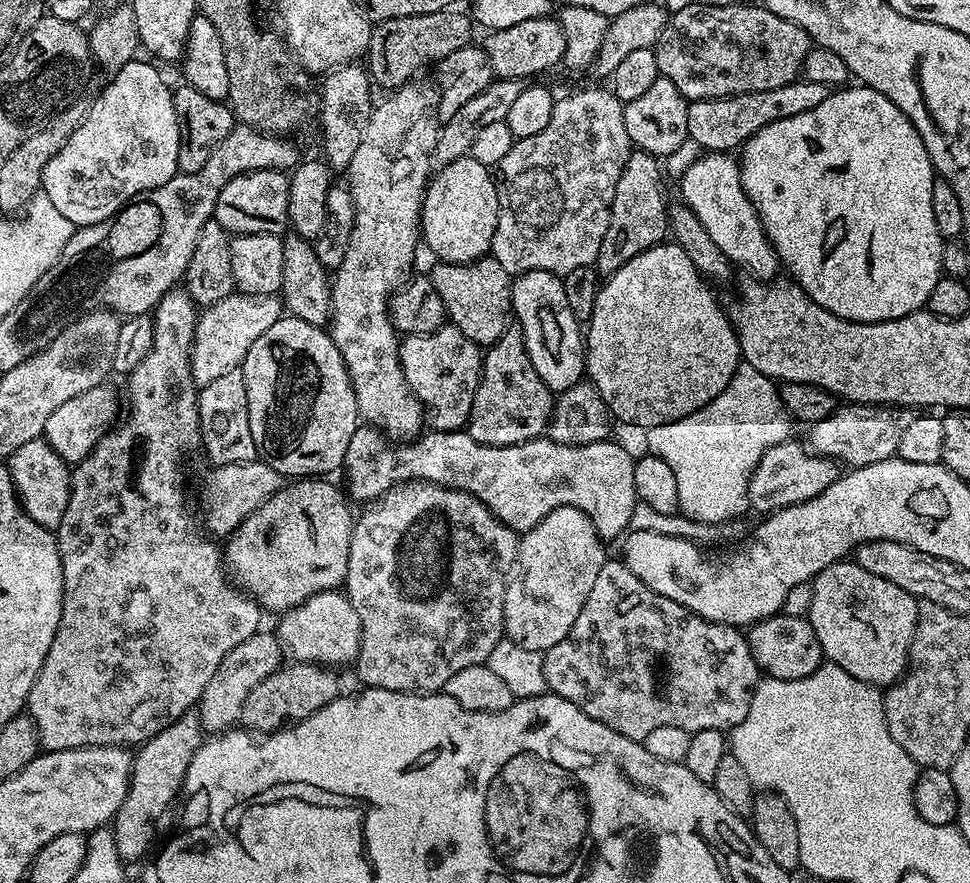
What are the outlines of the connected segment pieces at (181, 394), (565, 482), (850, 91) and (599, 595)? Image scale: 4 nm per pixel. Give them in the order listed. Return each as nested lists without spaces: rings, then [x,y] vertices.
[[[173,290],[160,299],[154,309],[152,349],[146,354],[144,361],[127,377],[128,421],[125,424],[117,423],[115,427],[105,432],[96,443],[96,449],[71,469],[72,493],[66,510],[62,514],[62,522],[54,532],[56,545],[60,551],[60,561],[64,567],[62,618],[58,622],[58,634],[54,642],[50,642],[50,654],[46,654],[46,662],[42,662],[42,670],[30,690],[26,705],[27,715],[31,716],[36,724],[41,749],[57,752],[107,744],[121,746],[143,744],[154,734],[158,734],[163,728],[173,724],[180,716],[193,711],[199,705],[200,695],[206,690],[206,682],[210,682],[210,678],[214,678],[214,670],[222,666],[222,658],[226,658],[226,654],[230,654],[234,646],[242,646],[246,638],[261,631],[262,609],[260,605],[230,579],[217,541],[207,535],[204,537],[192,525],[192,520],[188,517],[188,496],[184,493],[188,488],[188,471],[191,470],[196,455],[199,457],[202,452],[198,385],[192,379],[192,343],[197,315],[197,305],[193,304],[187,291]]]
[[[358,426],[354,430],[354,438],[350,438],[350,446],[346,446],[346,458],[342,465],[342,473],[348,479],[348,488],[346,492],[353,501],[364,500],[363,502],[371,502],[377,500],[379,496],[385,492],[392,491],[398,484],[407,484],[409,482],[423,482],[425,484],[440,484],[444,488],[457,488],[460,492],[468,492],[474,498],[478,498],[478,502],[482,502],[491,510],[492,513],[506,526],[513,528],[517,534],[528,532],[534,526],[538,526],[538,522],[542,518],[546,518],[546,514],[550,514],[554,510],[558,510],[562,506],[570,506],[573,504],[578,510],[582,510],[592,519],[592,525],[596,531],[596,535],[601,541],[609,542],[608,540],[619,541],[621,537],[629,531],[631,515],[637,503],[636,491],[634,490],[634,466],[636,460],[631,456],[626,449],[620,444],[615,444],[615,439],[599,440],[598,442],[590,442],[582,446],[569,446],[568,444],[559,444],[547,438],[539,440],[531,440],[530,442],[522,442],[514,446],[486,446],[482,442],[474,442],[474,438],[470,438],[467,431],[459,432],[438,432],[435,430],[425,431],[423,434],[416,437],[411,442],[389,442],[382,435],[380,429],[371,426]]]
[[[844,86],[833,91],[826,102],[818,102],[818,106],[814,106],[814,110],[806,110],[806,114],[794,114],[794,118],[782,118],[778,122],[770,122],[770,126],[762,126],[762,130],[755,132],[739,149],[738,163],[742,186],[750,202],[756,207],[756,213],[760,215],[764,232],[772,243],[772,249],[775,250],[783,271],[788,271],[787,275],[799,284],[802,291],[818,306],[830,310],[830,314],[854,324],[877,324],[897,320],[911,312],[919,312],[927,305],[930,294],[934,286],[938,286],[944,271],[942,250],[945,237],[940,235],[938,222],[934,222],[932,195],[937,177],[918,130],[910,122],[910,118],[906,118],[906,114],[902,114],[902,110],[878,90],[863,86],[852,87]]]
[[[605,559],[594,590],[582,606],[582,614],[570,626],[570,634],[543,653],[547,691],[574,702],[594,722],[610,726],[618,734],[643,742],[658,726],[678,726],[687,732],[731,730],[746,718],[756,685],[762,679],[760,667],[750,654],[748,637],[739,627],[715,624],[694,614],[686,606],[650,590],[625,566],[623,559]]]

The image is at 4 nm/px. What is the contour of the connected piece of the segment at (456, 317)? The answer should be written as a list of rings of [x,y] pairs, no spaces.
[[[490,254],[481,260],[469,264],[435,265],[437,268],[430,272],[434,290],[442,294],[442,302],[451,327],[462,330],[466,338],[475,344],[487,346],[498,342],[513,319],[512,310],[512,281],[514,277],[507,272]]]

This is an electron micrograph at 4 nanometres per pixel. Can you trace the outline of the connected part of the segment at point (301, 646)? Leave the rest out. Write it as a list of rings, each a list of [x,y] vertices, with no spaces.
[[[343,591],[314,594],[304,604],[283,613],[279,620],[280,625],[274,628],[275,635],[293,661],[325,666],[351,665],[360,653],[362,626],[358,622],[358,614],[354,614],[354,606]]]

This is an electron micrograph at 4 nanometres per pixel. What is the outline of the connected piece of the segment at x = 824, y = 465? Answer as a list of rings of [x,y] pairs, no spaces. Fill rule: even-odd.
[[[785,442],[766,450],[752,472],[748,483],[748,503],[760,514],[771,514],[786,506],[794,506],[822,494],[842,474],[842,468],[827,456],[818,456],[811,451],[799,448],[793,442]]]

